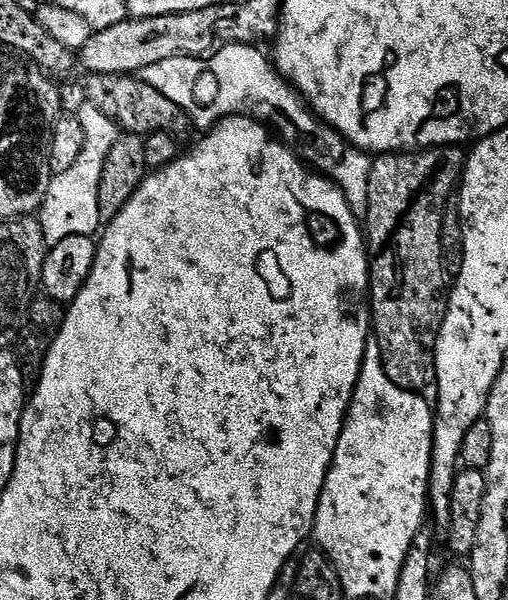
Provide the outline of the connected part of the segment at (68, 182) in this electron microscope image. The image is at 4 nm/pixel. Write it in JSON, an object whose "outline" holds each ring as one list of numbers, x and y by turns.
{"outline":[[83,141,81,154,74,165,66,173,58,173,50,180,49,190,39,211,41,233,50,246,57,245,68,237,93,237,102,228,99,179,103,175,103,163,113,143,114,141]]}

